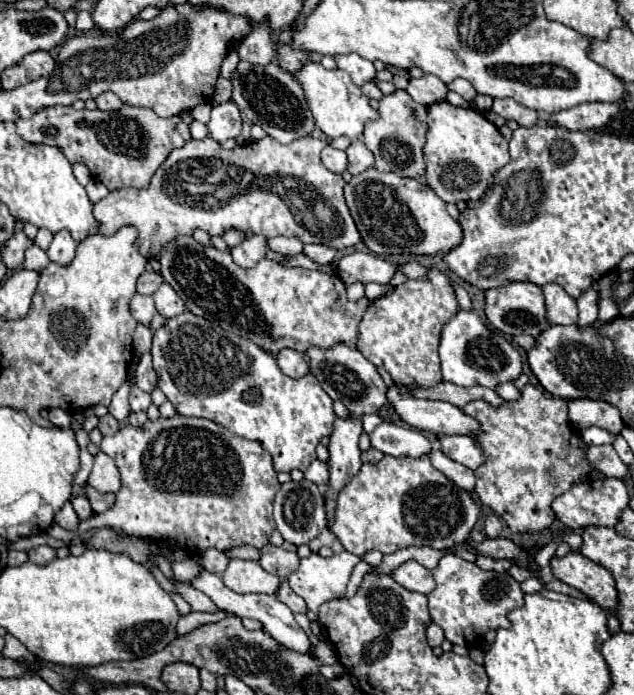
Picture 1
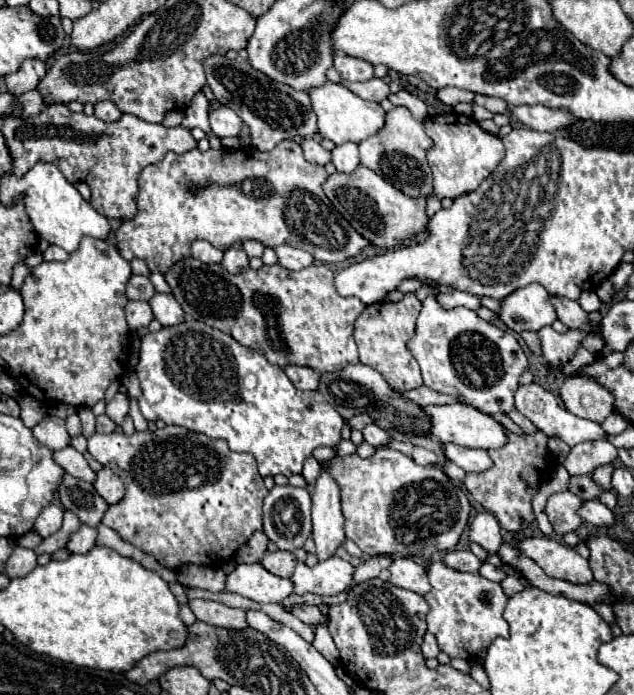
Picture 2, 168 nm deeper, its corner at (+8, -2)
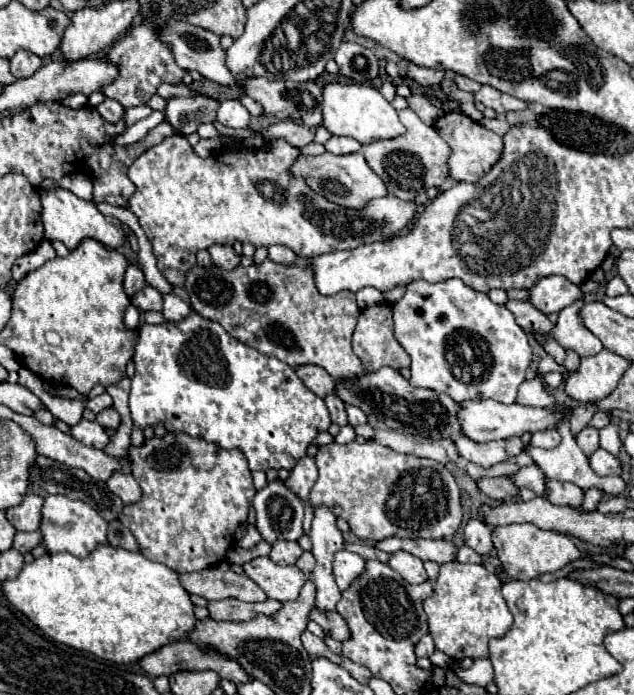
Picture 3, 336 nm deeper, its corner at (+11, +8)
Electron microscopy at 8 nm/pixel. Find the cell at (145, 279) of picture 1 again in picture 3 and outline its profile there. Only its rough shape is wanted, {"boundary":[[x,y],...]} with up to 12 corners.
{"boundary":[[130,265],[124,275],[124,291],[132,297],[148,283],[142,269]]}

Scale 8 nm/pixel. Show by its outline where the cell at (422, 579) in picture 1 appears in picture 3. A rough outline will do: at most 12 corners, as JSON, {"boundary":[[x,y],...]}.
{"boundary":[[406,551],[390,555],[388,565],[408,583],[428,579],[418,557]]}

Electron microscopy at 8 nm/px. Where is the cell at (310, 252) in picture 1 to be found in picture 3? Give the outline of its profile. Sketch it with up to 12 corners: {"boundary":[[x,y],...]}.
{"boundary":[[284,245],[268,247],[268,259],[292,265],[298,255]]}

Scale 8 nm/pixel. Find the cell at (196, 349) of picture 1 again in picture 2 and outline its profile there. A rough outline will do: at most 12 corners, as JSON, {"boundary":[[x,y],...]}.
{"boundary":[[195,319],[143,335],[137,405],[301,473],[345,421]]}

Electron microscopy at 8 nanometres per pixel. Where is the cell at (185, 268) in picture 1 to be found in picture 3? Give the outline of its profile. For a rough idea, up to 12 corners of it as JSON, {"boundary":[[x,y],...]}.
{"boundary":[[194,265],[196,313],[290,367],[364,373],[356,295],[308,265]]}

